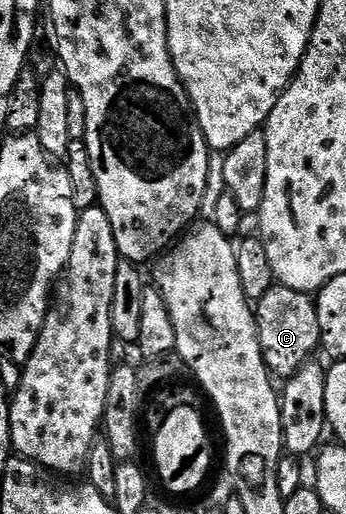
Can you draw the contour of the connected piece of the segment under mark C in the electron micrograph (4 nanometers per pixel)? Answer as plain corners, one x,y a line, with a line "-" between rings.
273,284
270,292
266,292
266,296
255,303
254,313
264,363
277,379
287,380
294,377
315,355
312,353
321,349
318,312
313,295

